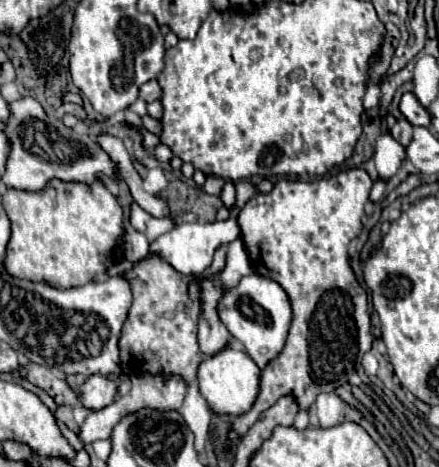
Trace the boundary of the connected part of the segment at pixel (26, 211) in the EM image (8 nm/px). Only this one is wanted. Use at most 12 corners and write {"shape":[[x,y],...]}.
{"shape":[[99,180],[11,188],[5,270],[77,288],[117,258]]}

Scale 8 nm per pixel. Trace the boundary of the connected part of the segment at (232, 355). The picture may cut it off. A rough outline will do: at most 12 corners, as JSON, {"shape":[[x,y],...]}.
{"shape":[[229,344],[199,364],[199,390],[215,414],[241,416],[261,370]]}

